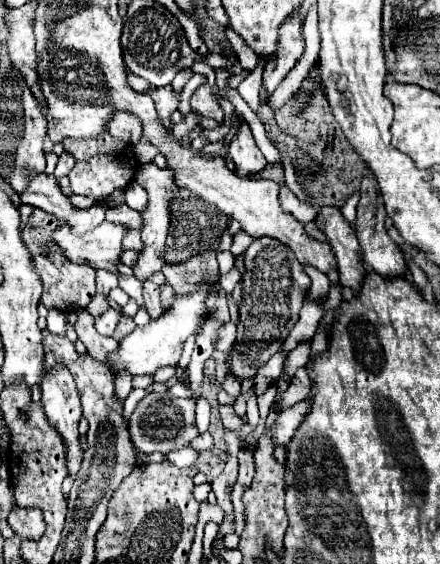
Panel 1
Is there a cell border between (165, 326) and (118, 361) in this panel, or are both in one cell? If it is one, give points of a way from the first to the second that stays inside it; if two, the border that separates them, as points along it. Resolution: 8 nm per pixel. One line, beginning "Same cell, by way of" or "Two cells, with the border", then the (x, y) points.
Same cell, by way of (141, 349)

